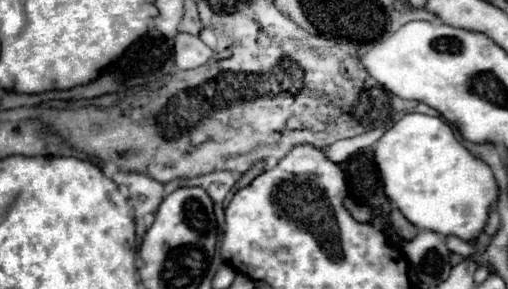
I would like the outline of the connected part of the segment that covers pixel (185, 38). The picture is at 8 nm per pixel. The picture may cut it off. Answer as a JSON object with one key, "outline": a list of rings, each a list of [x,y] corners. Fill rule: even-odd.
{"outline":[[[191,34],[175,36],[175,64],[179,70],[189,70],[205,64],[211,58],[213,50],[203,44],[201,38]]]}

